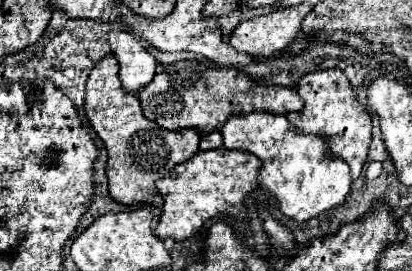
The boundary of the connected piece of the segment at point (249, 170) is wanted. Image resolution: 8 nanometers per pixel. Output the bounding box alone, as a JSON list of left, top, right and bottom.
[154,150,262,242]

